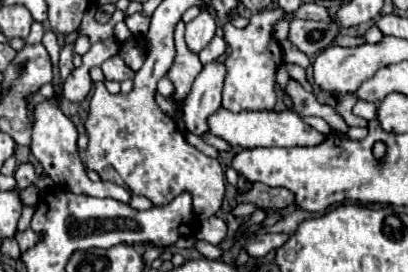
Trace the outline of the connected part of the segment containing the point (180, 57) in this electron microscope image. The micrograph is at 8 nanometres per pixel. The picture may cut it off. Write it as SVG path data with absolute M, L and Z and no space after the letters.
M179 20L177 26L175 26L175 50L177 50L177 54L175 54L173 66L171 66L169 74L167 74L171 78L171 82L175 84L173 104L177 104L179 100L183 100L187 96L195 76L203 68L203 64L199 62L199 56L187 48L183 34L185 34L185 22Z

